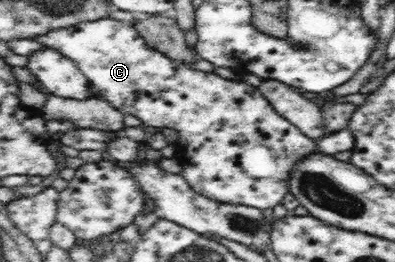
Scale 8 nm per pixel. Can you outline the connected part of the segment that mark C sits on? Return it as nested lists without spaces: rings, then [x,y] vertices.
[[[112,17],[102,18],[96,21],[83,21],[76,25],[67,26],[62,29],[54,29],[46,33],[46,35],[38,35],[34,40],[42,43],[45,47],[55,49],[62,55],[71,59],[78,69],[87,77],[89,83],[96,89],[99,89],[99,97],[106,100],[110,105],[113,105],[118,111],[124,115],[134,115],[142,121],[142,126],[149,132],[155,131],[162,127],[170,127],[178,131],[178,149],[180,150],[176,156],[182,166],[183,179],[196,191],[199,195],[208,197],[210,200],[218,201],[226,205],[246,205],[254,207],[258,210],[274,208],[282,203],[282,199],[290,193],[290,179],[292,179],[293,165],[297,164],[304,156],[311,154],[317,149],[317,142],[314,139],[306,137],[295,125],[292,125],[285,117],[278,115],[275,109],[270,105],[270,102],[262,95],[258,87],[250,86],[248,83],[236,79],[227,80],[225,77],[220,77],[214,72],[204,72],[191,68],[185,62],[169,58],[166,54],[160,53],[158,50],[153,50],[146,43],[146,40],[138,33],[130,22],[120,21]]]

